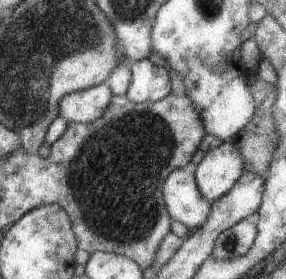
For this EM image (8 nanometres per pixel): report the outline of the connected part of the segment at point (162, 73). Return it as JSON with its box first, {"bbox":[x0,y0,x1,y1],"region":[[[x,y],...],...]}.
{"bbox":[126,58,171,104],"region":[[[150,58],[131,64],[132,85],[126,95],[130,101],[137,104],[155,102],[169,94],[171,85],[168,69],[154,65]]]}

